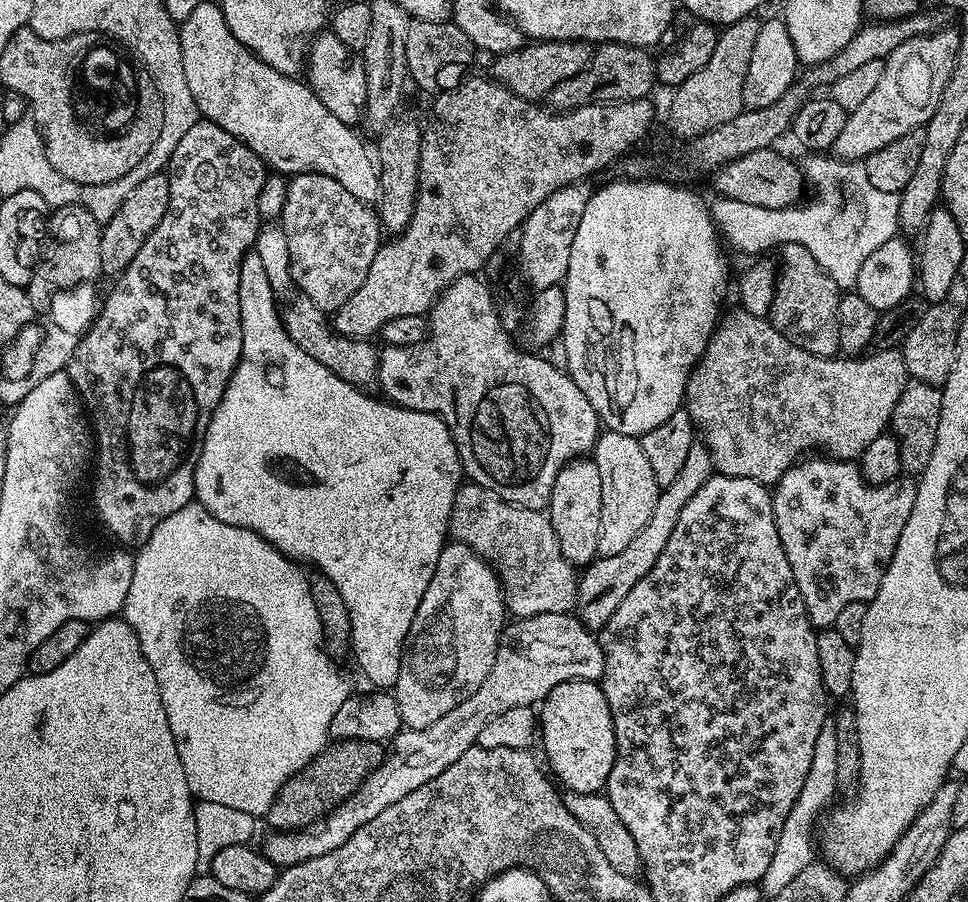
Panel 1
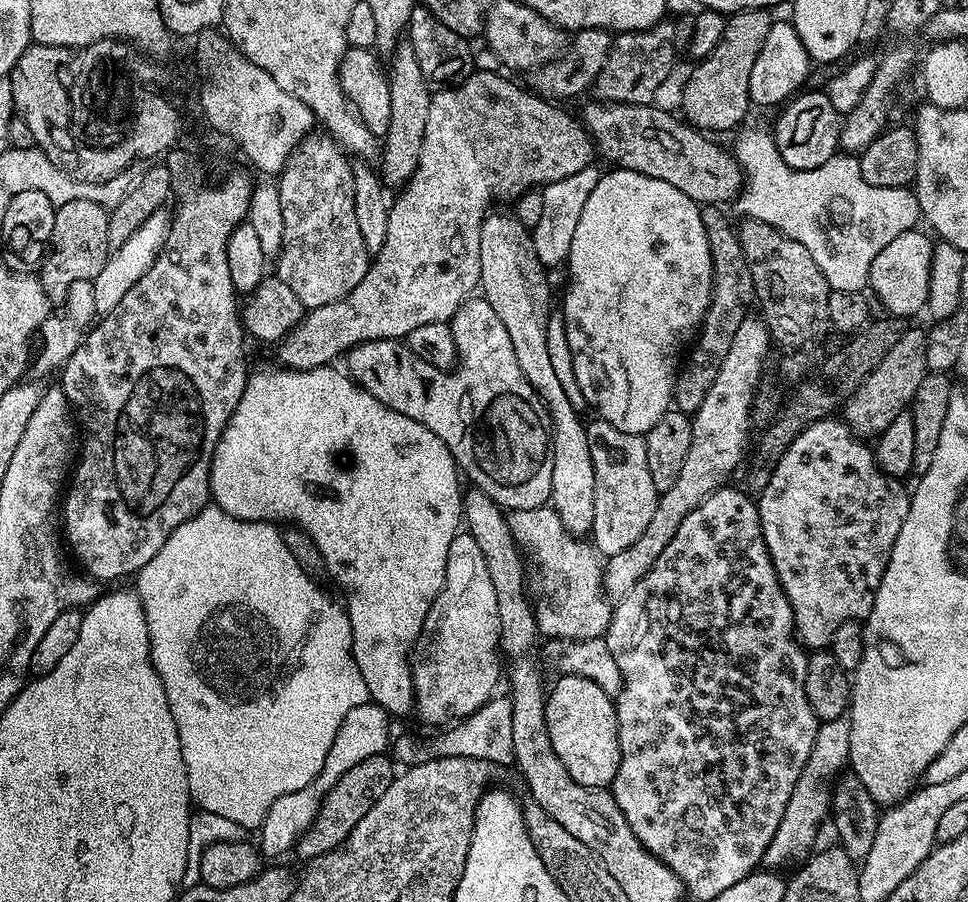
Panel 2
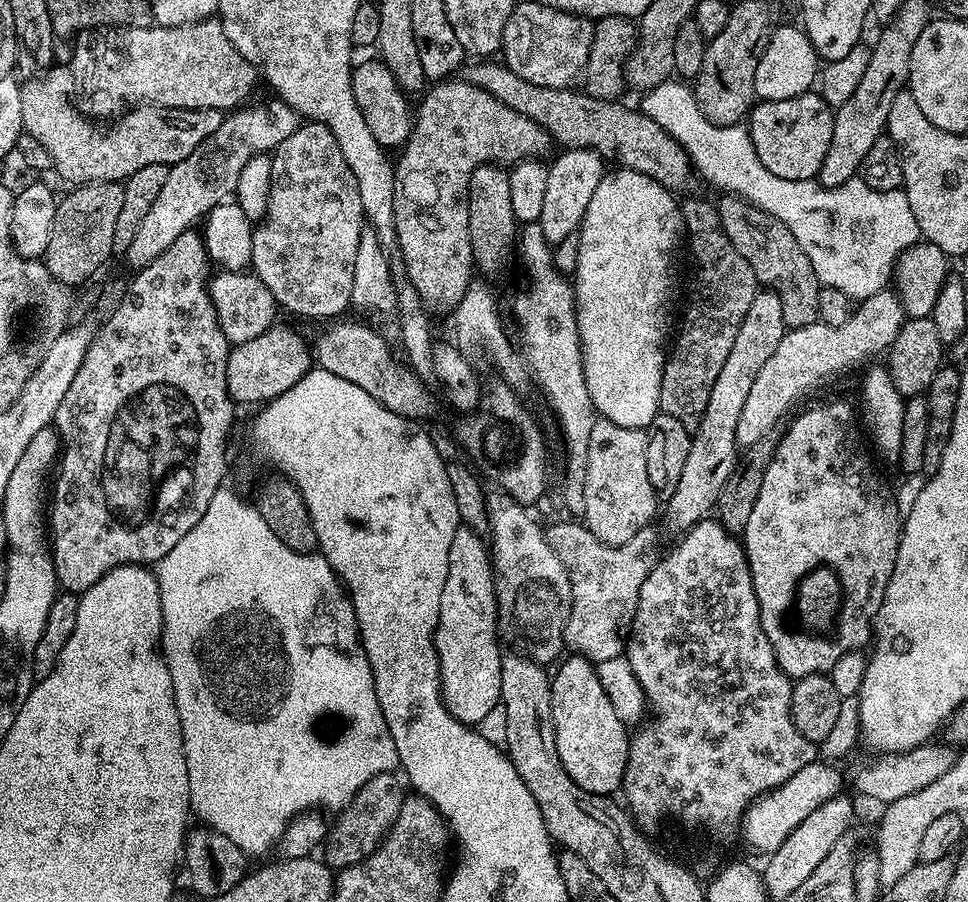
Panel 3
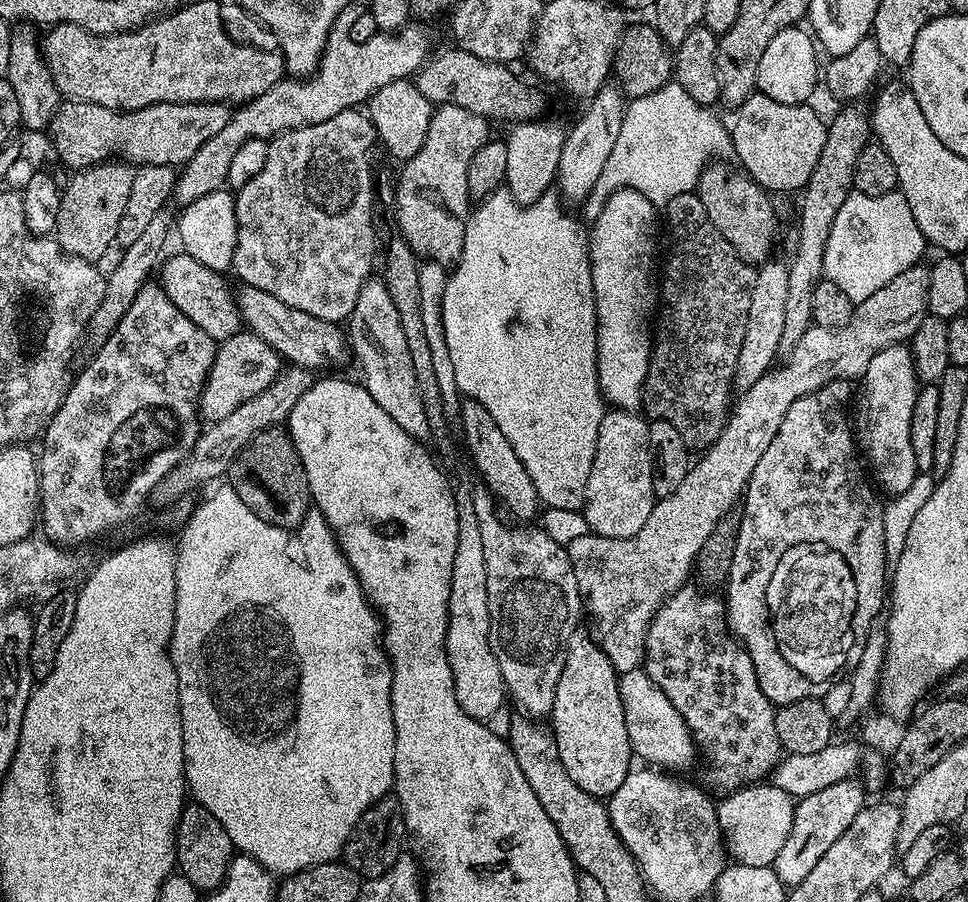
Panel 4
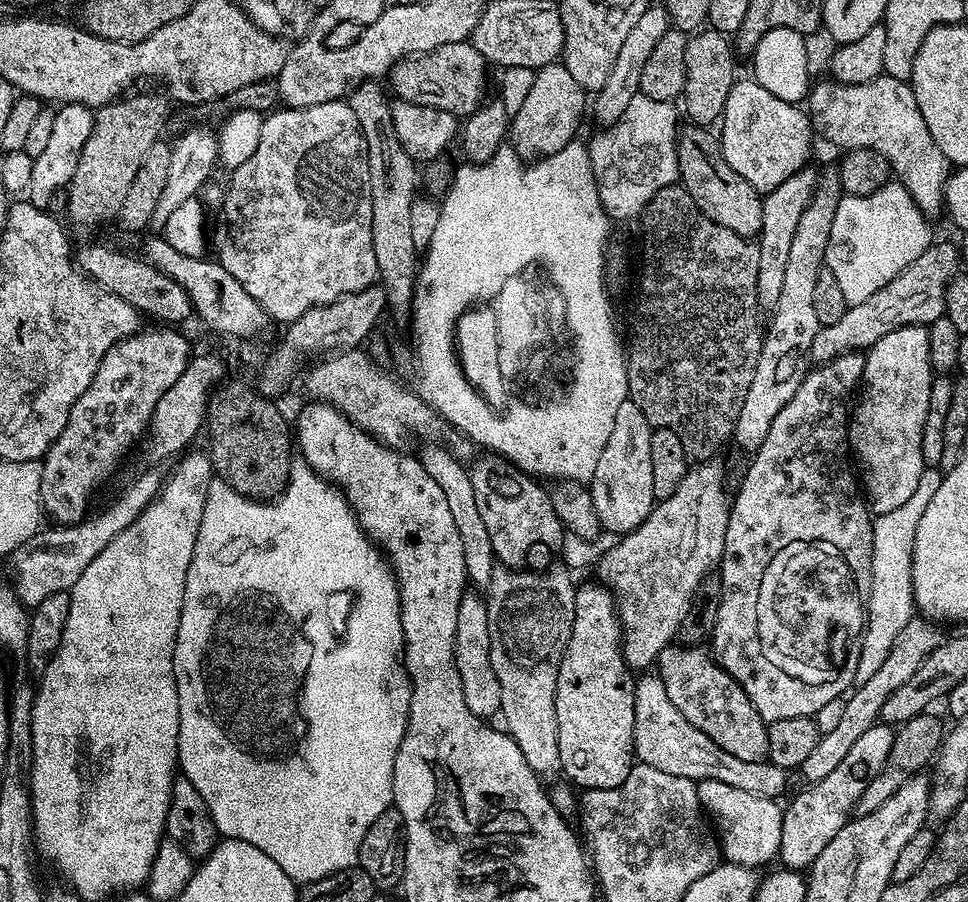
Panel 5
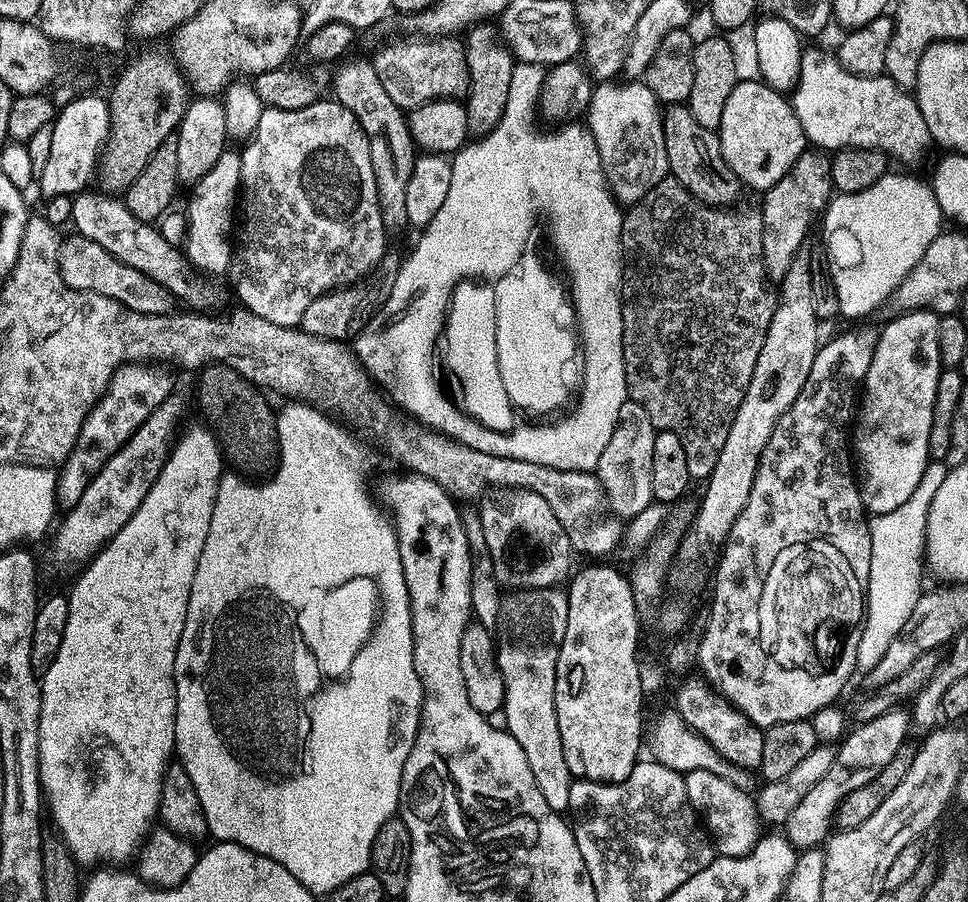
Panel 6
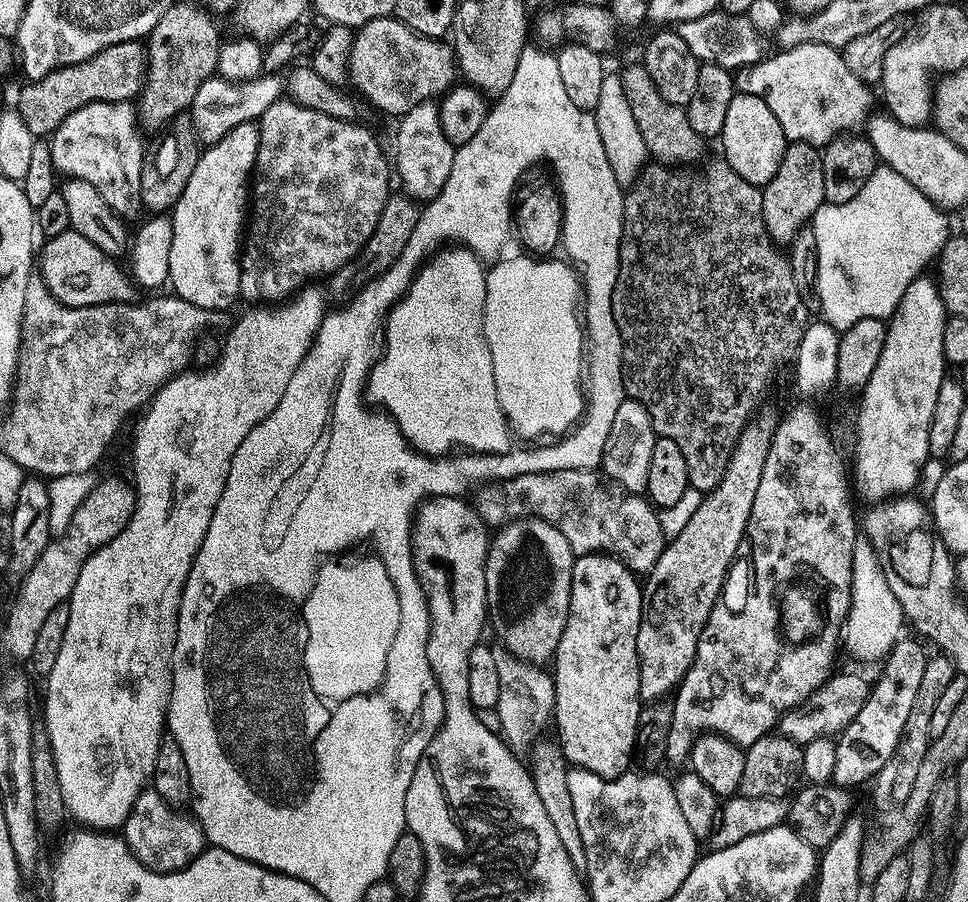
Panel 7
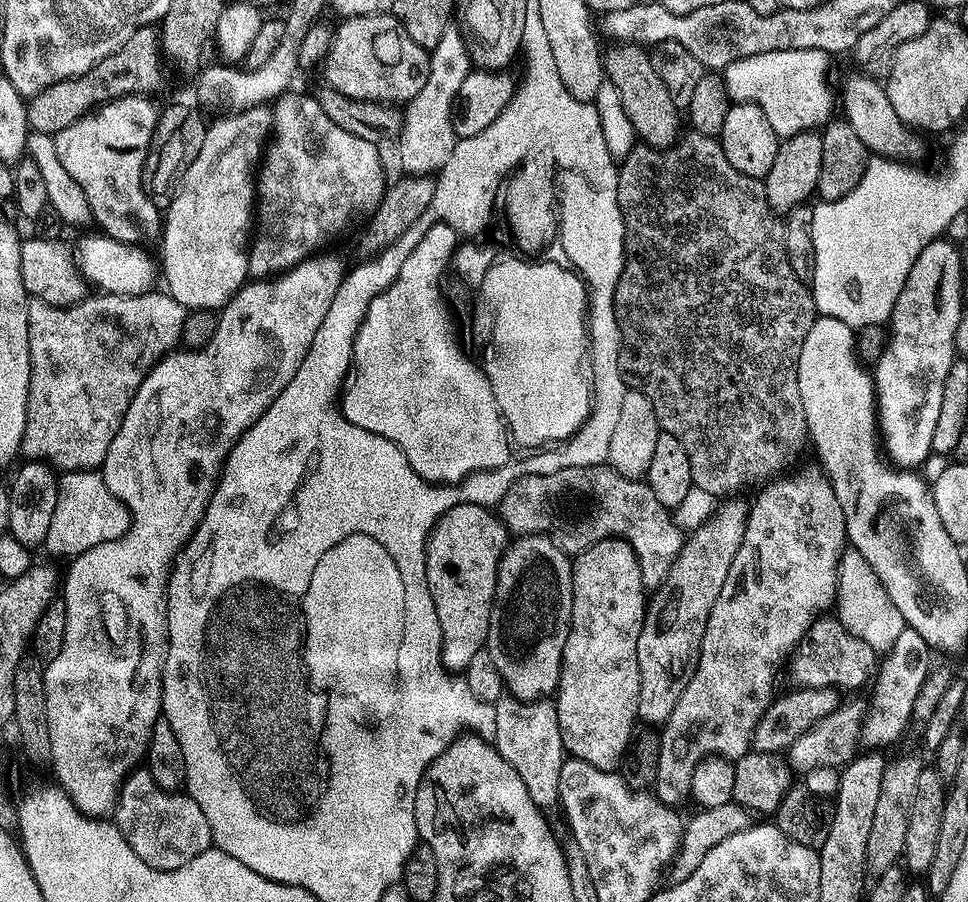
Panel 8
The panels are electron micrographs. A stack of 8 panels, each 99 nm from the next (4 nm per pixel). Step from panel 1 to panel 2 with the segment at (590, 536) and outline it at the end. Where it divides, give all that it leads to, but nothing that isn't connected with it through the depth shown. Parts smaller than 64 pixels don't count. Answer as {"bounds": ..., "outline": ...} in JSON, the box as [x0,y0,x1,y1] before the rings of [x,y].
{"bounds":[478,210,594,538],"outline":[[[492,210],[487,213],[480,227],[480,237],[478,238],[478,262],[480,263],[480,286],[479,291],[482,293],[486,302],[490,302],[490,306],[494,306],[494,314],[498,314],[502,326],[506,326],[506,334],[510,334],[510,346],[514,346],[514,358],[518,358],[518,366],[522,370],[522,374],[530,382],[537,395],[540,396],[541,402],[544,404],[545,410],[548,412],[548,422],[551,429],[551,454],[553,460],[553,480],[552,494],[550,499],[550,507],[558,514],[558,518],[562,520],[562,526],[566,526],[566,530],[572,536],[581,538],[587,537],[592,531],[592,523],[594,522],[594,462],[590,462],[590,442],[588,441],[588,430],[585,421],[580,421],[577,405],[570,402],[570,398],[566,394],[566,390],[562,390],[562,382],[558,382],[558,374],[554,374],[554,362],[550,362],[550,350],[548,349],[548,317],[553,315],[552,308],[552,288],[548,285],[549,269],[544,267],[543,262],[538,258],[538,253],[534,250],[534,242],[529,228],[522,226],[522,222],[518,222],[518,218],[511,212],[496,212]]]}

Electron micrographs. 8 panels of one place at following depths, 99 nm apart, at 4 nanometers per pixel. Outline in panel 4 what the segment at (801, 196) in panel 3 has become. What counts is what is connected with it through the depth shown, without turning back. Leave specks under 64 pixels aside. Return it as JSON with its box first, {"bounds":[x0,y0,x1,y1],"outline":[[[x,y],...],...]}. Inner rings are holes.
{"bounds":[582,82,926,302],"outline":[[[675,82],[663,84],[654,94],[638,96],[627,101],[622,118],[622,131],[618,133],[618,142],[614,142],[614,150],[610,150],[610,158],[606,158],[606,166],[602,166],[602,174],[594,182],[594,190],[582,201],[584,216],[588,222],[594,222],[598,214],[606,206],[610,194],[619,188],[638,190],[653,206],[663,206],[670,198],[678,198],[678,194],[696,191],[696,183],[707,164],[714,158],[724,158],[732,152],[732,137],[726,124],[712,113],[711,107],[694,102],[686,90]],[[853,190],[846,202],[842,202],[842,210],[834,214],[834,222],[830,226],[829,237],[826,238],[823,279],[840,287],[849,302],[859,302],[882,290],[882,286],[898,278],[902,270],[910,270],[914,265],[921,263],[925,259],[924,248],[926,249],[926,241],[922,230],[918,230],[918,222],[914,222],[914,214],[910,214],[910,202],[906,202],[902,193],[897,190],[867,196]]]}

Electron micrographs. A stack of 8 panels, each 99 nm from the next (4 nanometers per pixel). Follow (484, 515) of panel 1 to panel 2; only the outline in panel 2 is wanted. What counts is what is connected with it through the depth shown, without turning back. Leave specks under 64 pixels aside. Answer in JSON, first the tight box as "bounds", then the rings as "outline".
{"bounds":[507,506,613,642],"outline":[[[550,506],[509,511],[507,520],[514,540],[525,553],[532,555],[544,579],[544,593],[534,604],[539,635],[557,636],[560,642],[601,639],[612,620],[613,605],[604,590],[600,553],[587,539],[570,535]]]}

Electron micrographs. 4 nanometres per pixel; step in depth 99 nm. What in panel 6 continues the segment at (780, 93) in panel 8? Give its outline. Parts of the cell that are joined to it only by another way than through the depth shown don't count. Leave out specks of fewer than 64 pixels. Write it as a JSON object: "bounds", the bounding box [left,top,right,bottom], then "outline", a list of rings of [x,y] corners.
{"bounds":[790,47,930,161],"outline":[[[808,47],[801,51],[800,74],[791,89],[790,103],[792,113],[804,131],[805,141],[820,150],[876,148],[893,161],[916,160],[920,156],[920,151],[930,144],[925,119],[922,118],[922,112],[916,104],[915,95],[897,87],[887,74],[878,76],[850,74],[831,51],[823,52],[820,48]]]}

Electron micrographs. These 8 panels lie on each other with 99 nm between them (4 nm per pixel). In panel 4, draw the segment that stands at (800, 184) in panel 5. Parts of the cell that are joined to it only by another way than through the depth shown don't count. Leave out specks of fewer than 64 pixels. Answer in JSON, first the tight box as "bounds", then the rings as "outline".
{"bounds":[732,258,788,393],"outline":[[[769,258],[756,268],[754,290],[750,294],[750,314],[746,314],[746,334],[742,334],[742,350],[738,350],[738,366],[732,379],[737,393],[750,390],[758,378],[762,378],[777,363],[776,356],[781,355],[780,343],[782,330],[786,323],[786,282],[788,281],[788,266],[782,259]]]}

